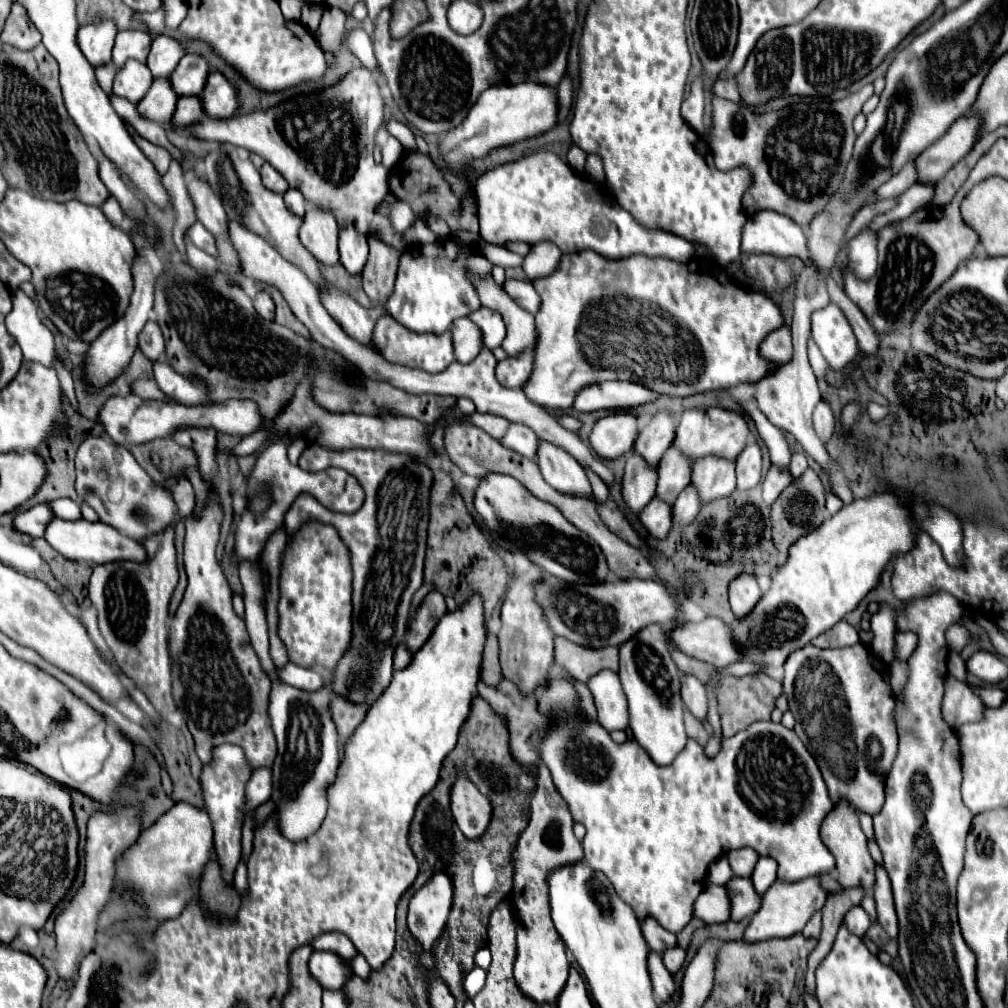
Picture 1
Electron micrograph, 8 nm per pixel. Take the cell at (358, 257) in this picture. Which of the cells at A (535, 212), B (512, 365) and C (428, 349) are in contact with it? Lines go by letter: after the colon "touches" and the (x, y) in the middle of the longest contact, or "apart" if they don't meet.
A: apart
B: apart
C: apart

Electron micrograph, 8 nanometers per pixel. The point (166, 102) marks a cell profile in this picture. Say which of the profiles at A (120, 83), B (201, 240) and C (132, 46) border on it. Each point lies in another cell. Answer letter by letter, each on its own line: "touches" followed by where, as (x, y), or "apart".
A: touches (145, 92)
B: apart
C: apart

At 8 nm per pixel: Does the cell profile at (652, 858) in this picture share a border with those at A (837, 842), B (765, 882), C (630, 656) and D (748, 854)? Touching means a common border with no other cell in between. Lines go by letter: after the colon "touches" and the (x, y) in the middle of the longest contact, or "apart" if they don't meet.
A: touches (821, 838)
B: touches (775, 861)
C: touches (651, 756)
D: touches (745, 846)

